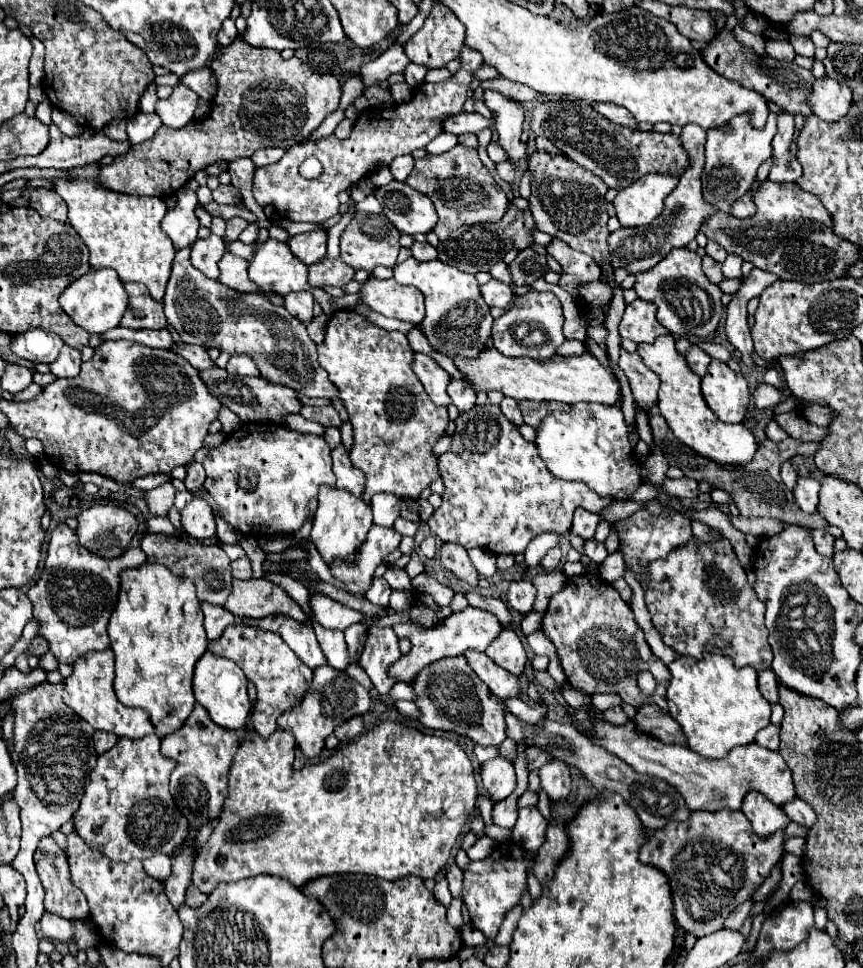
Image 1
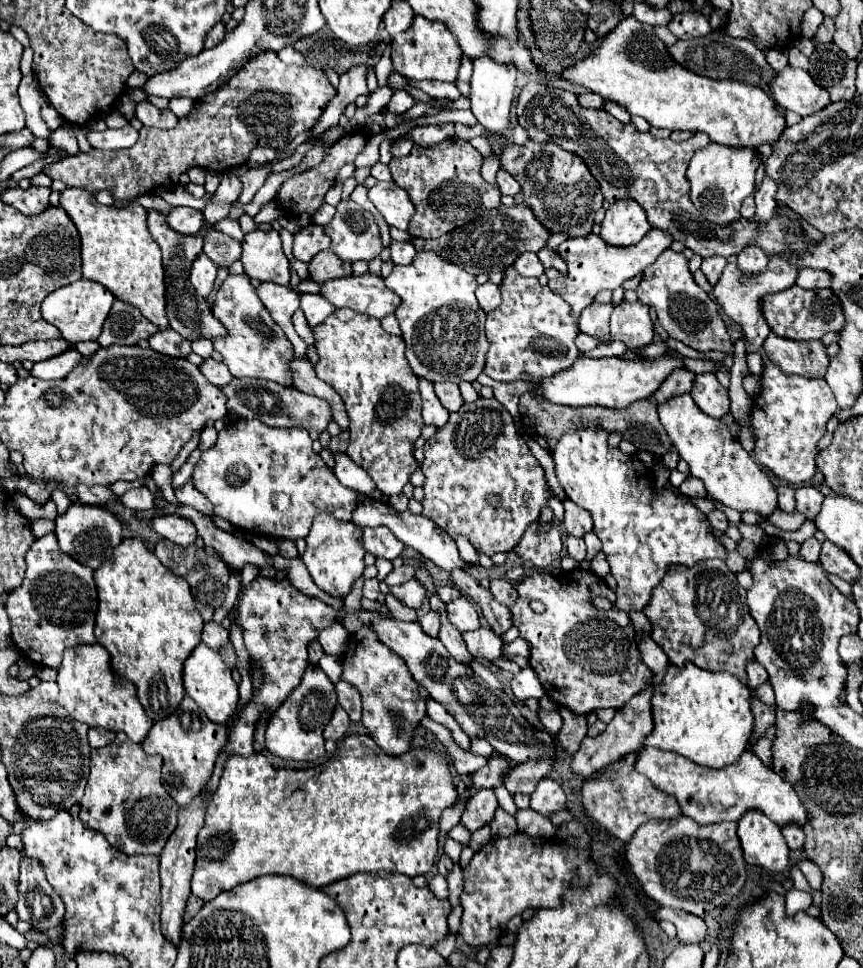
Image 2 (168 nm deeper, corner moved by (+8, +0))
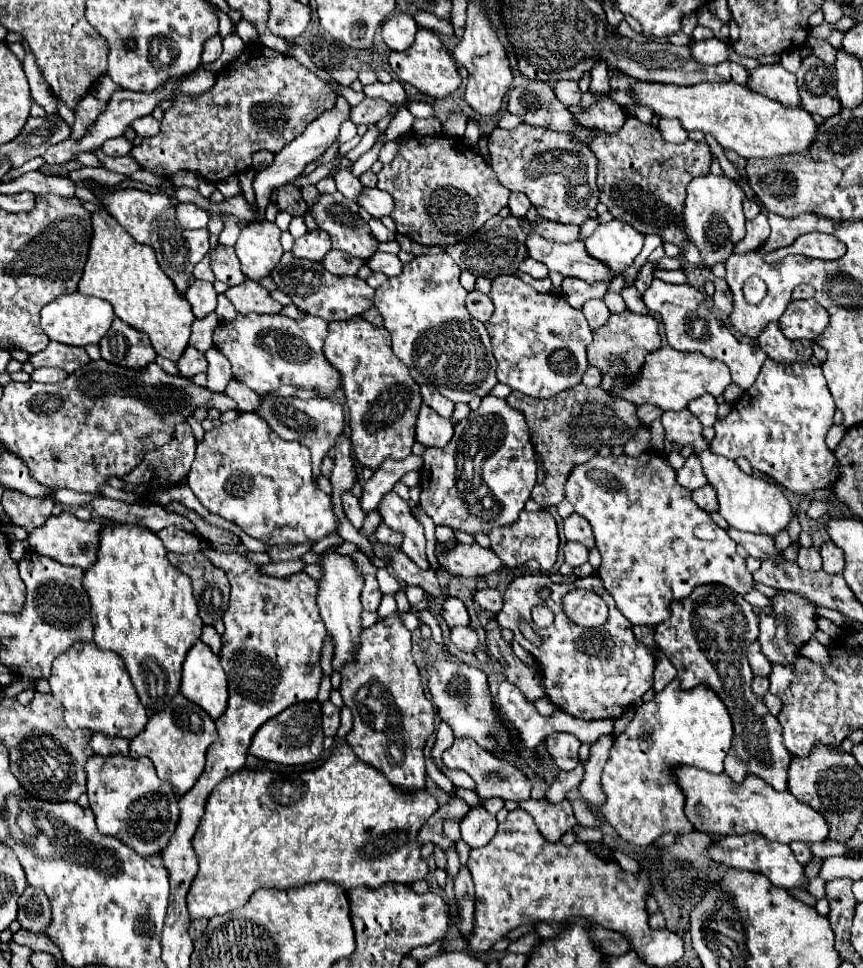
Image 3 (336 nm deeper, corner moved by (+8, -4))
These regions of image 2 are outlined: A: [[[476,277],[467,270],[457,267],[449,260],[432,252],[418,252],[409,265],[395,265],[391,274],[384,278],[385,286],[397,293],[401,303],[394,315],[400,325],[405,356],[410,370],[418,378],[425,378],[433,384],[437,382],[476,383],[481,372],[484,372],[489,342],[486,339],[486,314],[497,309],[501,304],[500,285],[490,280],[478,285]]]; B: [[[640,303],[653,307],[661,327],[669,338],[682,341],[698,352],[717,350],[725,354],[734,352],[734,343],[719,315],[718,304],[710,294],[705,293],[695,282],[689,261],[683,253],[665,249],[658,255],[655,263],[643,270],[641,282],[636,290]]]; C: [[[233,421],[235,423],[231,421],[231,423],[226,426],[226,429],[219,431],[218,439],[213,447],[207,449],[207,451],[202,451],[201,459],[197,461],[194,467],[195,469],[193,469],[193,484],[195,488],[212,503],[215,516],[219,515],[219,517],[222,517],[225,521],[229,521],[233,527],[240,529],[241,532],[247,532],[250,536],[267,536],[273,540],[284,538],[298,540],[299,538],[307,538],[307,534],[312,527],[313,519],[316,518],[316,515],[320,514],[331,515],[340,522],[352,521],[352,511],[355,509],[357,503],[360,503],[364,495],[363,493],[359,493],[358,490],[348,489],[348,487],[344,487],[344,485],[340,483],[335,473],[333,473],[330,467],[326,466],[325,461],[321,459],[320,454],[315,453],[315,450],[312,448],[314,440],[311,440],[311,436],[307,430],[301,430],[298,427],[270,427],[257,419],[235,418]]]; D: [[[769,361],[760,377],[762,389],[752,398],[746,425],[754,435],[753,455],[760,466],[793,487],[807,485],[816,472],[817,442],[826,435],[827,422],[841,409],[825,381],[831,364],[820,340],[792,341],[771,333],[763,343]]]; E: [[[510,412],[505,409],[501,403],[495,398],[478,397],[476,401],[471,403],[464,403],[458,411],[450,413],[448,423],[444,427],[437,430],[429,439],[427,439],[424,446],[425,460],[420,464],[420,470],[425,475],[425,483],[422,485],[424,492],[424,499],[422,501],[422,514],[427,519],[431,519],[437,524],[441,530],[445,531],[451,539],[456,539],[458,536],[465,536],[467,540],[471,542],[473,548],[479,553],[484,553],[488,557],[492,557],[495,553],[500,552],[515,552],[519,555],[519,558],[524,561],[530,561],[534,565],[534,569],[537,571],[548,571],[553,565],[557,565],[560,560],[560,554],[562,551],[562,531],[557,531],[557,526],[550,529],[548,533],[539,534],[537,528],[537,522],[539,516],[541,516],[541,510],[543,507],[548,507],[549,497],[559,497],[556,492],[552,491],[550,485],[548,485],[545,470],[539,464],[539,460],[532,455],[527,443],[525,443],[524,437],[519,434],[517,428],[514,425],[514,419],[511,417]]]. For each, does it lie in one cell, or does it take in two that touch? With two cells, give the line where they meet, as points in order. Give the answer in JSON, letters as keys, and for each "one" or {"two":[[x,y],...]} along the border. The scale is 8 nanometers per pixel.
{"A":{"two":[[478,285],[475,290],[475,297],[480,307],[486,313]]},"B":"one","C":"one","D":{"two":[[769,360],[786,374],[798,374],[808,378],[824,378]]},"E":{"two":[[536,524],[533,523],[524,532],[514,547],[514,551]]}}

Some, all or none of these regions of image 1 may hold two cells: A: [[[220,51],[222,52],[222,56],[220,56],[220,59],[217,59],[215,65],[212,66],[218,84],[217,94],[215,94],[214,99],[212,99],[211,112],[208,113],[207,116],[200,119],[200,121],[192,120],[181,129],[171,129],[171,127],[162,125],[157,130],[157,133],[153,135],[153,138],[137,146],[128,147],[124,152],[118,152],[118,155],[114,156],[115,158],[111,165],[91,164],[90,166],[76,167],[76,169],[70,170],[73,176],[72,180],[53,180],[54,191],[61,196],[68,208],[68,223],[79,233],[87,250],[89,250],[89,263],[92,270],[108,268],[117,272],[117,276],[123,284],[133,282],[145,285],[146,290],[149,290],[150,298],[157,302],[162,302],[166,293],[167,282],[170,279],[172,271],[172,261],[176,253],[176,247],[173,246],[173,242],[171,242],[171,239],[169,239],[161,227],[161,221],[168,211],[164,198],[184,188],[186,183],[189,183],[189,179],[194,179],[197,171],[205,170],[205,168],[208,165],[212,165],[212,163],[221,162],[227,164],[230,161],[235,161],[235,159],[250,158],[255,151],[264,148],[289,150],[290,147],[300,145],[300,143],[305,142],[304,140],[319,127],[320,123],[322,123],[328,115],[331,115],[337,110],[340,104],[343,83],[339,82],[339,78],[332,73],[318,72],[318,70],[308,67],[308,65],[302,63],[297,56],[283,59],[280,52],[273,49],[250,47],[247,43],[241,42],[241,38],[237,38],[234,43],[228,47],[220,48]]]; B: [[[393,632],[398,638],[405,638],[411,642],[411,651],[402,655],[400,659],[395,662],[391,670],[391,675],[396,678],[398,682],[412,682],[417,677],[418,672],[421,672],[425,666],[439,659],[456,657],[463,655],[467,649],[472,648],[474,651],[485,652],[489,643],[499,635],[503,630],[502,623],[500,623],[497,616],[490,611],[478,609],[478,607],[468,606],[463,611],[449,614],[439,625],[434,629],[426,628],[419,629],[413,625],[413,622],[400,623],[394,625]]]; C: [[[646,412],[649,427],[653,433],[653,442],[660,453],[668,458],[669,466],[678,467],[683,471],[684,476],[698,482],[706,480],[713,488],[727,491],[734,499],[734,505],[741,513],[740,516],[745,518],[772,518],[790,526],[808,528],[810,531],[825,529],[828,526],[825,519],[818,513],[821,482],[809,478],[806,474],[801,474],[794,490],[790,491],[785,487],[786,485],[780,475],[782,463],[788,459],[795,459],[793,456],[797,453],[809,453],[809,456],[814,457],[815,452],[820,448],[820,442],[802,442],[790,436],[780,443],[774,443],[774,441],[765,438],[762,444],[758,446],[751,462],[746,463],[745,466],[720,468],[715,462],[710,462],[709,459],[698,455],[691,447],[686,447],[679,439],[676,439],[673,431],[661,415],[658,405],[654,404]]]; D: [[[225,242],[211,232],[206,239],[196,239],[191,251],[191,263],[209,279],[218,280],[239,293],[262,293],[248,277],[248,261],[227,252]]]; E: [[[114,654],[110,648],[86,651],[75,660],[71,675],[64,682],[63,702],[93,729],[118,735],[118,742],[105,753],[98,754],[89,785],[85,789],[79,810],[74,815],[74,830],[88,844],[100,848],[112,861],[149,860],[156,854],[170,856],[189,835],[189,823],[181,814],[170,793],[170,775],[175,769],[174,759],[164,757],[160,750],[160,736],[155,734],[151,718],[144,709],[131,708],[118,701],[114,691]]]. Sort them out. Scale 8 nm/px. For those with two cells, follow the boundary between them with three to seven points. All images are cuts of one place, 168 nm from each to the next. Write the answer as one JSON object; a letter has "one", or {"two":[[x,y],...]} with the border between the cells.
{"A":{"two":[[100,165],[94,180],[103,189],[135,196],[159,197],[163,200]]},"B":"one","C":{"two":[[792,491],[794,501],[803,510],[810,513],[817,512]]},"D":{"two":[[226,250],[217,264],[219,268],[218,279]]},"E":{"two":[[154,734],[147,733],[138,738],[129,738],[127,736],[119,738]]}}

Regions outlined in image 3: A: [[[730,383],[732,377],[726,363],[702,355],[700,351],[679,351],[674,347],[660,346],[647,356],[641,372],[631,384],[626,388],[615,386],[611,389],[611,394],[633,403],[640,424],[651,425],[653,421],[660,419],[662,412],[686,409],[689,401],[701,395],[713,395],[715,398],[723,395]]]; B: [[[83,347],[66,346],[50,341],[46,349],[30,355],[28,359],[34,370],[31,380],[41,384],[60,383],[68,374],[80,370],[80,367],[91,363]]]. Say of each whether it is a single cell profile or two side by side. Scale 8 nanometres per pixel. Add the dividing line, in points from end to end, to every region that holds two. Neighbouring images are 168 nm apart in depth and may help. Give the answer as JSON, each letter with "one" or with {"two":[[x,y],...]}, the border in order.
{"A":{"two":[[636,406],[641,403],[650,403],[662,411]]},"B":{"two":[[34,369],[41,366],[54,366],[61,368],[67,374]]}}

